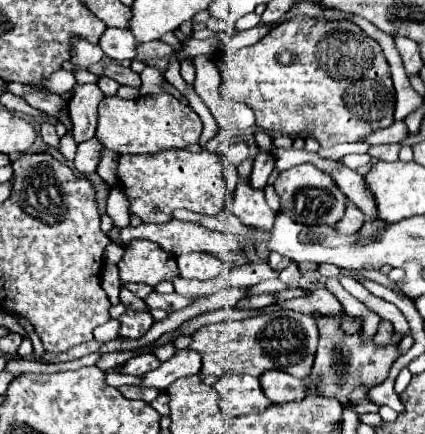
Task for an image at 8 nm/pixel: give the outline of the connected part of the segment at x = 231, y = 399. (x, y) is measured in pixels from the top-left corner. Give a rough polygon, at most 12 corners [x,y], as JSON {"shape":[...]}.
{"shape":[[220,376],[214,384],[228,416],[264,412],[270,400],[254,376]]}

